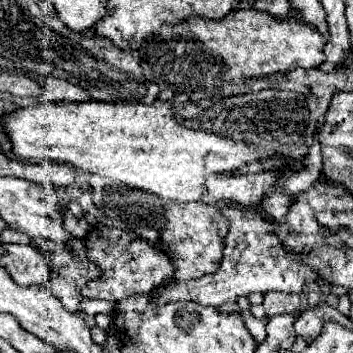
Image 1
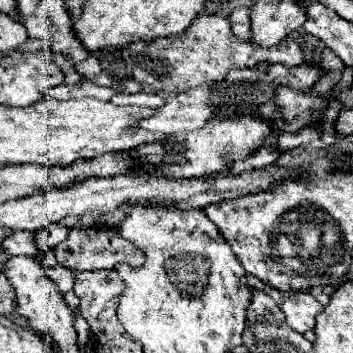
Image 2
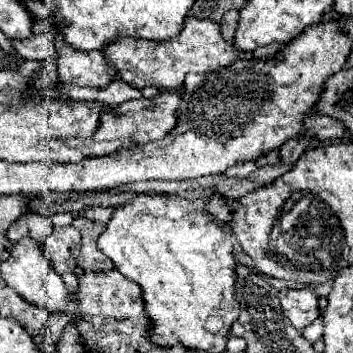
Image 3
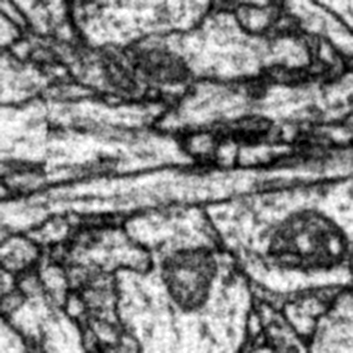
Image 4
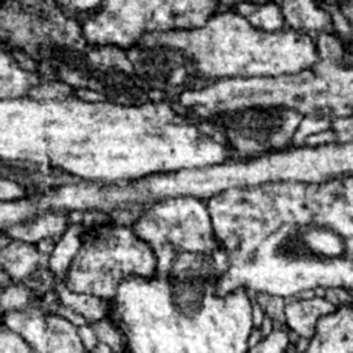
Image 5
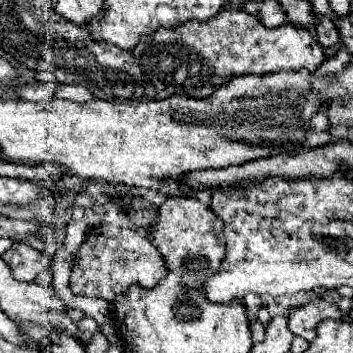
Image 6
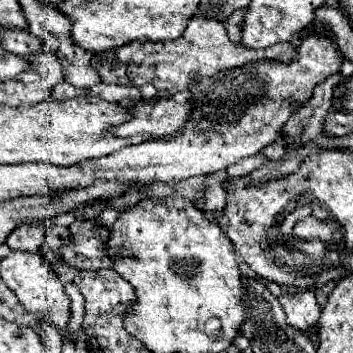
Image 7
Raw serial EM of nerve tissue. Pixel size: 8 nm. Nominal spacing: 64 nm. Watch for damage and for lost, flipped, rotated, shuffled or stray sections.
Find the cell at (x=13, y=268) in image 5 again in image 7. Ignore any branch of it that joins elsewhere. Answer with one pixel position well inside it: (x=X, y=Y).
(x=30, y=238)

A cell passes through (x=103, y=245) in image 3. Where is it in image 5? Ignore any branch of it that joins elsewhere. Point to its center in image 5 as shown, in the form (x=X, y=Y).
(x=188, y=343)

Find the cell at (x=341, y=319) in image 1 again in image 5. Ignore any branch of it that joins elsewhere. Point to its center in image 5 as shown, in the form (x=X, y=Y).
(x=301, y=315)

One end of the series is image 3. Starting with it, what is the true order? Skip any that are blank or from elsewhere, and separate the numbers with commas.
3, 7, 2, 4, 5, 6, 1

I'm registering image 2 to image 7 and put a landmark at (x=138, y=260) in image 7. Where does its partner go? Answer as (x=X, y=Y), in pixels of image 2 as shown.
(x=138, y=260)

